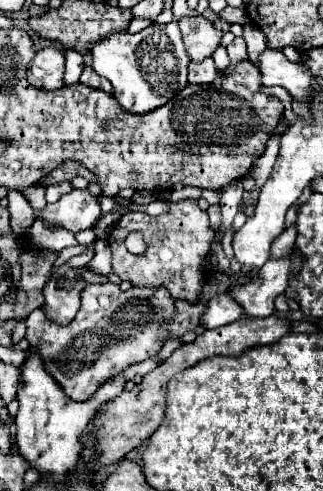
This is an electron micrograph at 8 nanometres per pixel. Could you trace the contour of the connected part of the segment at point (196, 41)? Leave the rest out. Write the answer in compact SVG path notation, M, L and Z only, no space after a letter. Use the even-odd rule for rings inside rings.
M203 16L181 18L181 20L179 20L179 28L181 28L181 32L183 32L185 50L187 50L189 58L195 60L195 62L211 56L213 50L221 44L223 32L217 30L217 28L213 26L213 22L209 22L209 20L203 18Z

